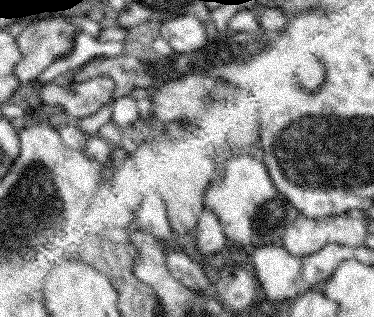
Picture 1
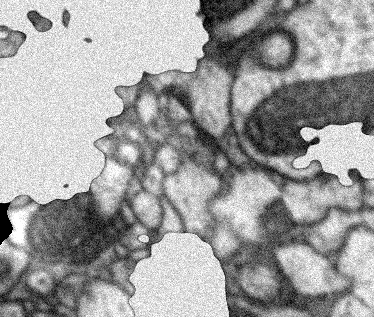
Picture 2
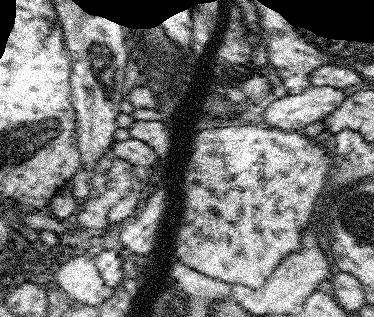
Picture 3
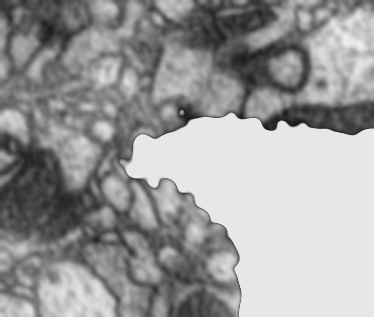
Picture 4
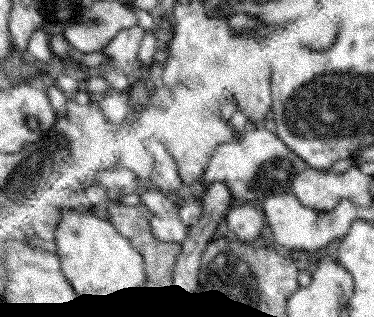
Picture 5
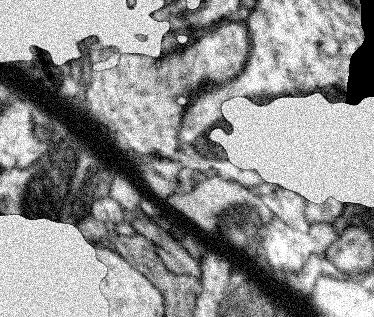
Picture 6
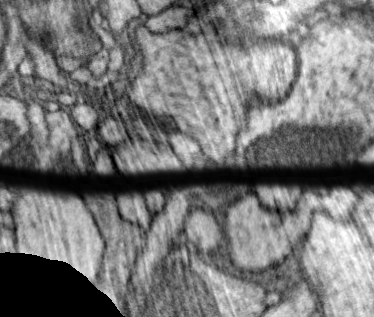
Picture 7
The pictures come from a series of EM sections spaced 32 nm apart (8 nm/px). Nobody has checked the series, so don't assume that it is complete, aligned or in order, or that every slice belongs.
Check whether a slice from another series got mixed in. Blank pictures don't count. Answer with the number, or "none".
3

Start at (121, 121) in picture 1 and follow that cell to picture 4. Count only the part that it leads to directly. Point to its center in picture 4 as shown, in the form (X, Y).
(129, 85)

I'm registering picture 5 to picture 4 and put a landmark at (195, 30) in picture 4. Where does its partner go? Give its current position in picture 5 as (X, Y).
(209, 4)

